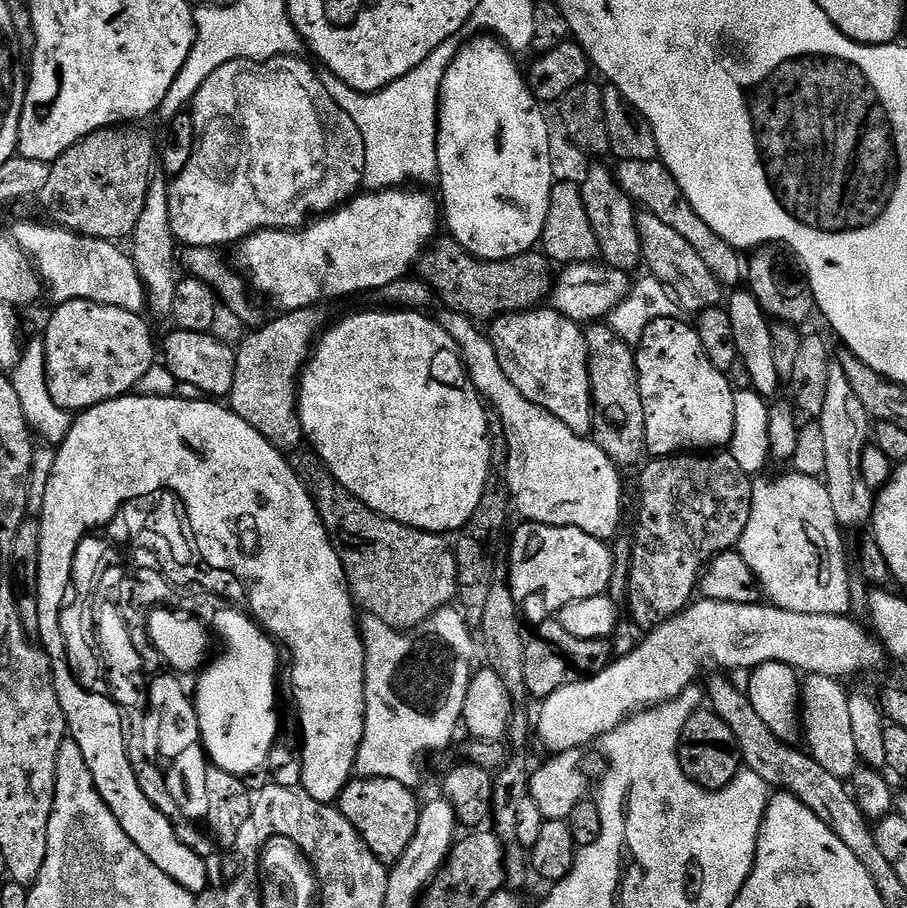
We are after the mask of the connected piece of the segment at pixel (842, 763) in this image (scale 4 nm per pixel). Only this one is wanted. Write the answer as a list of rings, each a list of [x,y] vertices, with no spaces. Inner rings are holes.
[[[813,676],[807,683],[802,688],[802,736],[803,739],[808,739],[808,748],[816,759],[815,767],[833,781],[851,781],[858,769],[858,757],[854,746],[854,725],[850,722],[849,693],[844,693],[840,680],[832,680],[829,676]]]

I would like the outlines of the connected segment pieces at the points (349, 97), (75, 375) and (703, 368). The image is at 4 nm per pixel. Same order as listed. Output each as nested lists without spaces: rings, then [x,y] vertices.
[[[421,66],[413,70],[401,80],[395,80],[389,88],[375,94],[361,94],[351,88],[342,92],[342,100],[336,107],[345,112],[358,126],[362,134],[362,142],[366,150],[363,187],[369,193],[386,193],[389,190],[400,190],[405,186],[422,186],[425,181],[435,181],[438,176],[438,150],[434,138],[434,94],[440,94],[441,77],[428,76],[427,67]]]
[[[88,310],[85,316],[56,316],[48,324],[48,333],[42,336],[42,359],[47,368],[49,394],[52,395],[53,402],[58,408],[63,408],[69,414],[84,414],[89,410],[96,410],[99,404],[108,404],[111,400],[116,400],[119,396],[127,394],[131,388],[136,388],[144,379],[150,376],[154,365],[158,360],[158,348],[152,345],[152,334],[148,330],[148,324],[143,319],[143,315],[136,315],[126,311],[115,310]]]
[[[695,331],[690,332],[660,332],[657,336],[649,335],[635,349],[636,357],[636,377],[638,378],[638,386],[640,387],[640,397],[642,398],[642,406],[644,411],[642,413],[644,421],[646,422],[646,430],[644,431],[644,443],[646,445],[646,452],[652,458],[672,458],[675,452],[688,452],[691,448],[720,448],[731,445],[732,435],[734,434],[734,402],[736,397],[734,395],[734,388],[728,385],[728,378],[725,373],[718,371],[710,361],[707,360],[700,346],[700,340]]]

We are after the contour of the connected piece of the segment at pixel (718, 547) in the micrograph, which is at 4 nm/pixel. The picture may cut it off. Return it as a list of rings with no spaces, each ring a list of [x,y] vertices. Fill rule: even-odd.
[[[696,460],[693,464],[672,464],[676,462],[652,462],[652,465],[644,472],[644,477],[640,480],[640,517],[636,520],[636,537],[630,540],[631,547],[631,563],[628,569],[628,583],[631,591],[640,595],[640,600],[648,608],[653,608],[656,612],[661,612],[661,617],[671,618],[687,609],[693,603],[692,595],[695,597],[698,592],[700,577],[705,571],[707,565],[713,563],[717,558],[723,557],[725,554],[739,545],[744,531],[750,522],[750,514],[752,513],[752,489],[753,481],[748,479],[739,468],[735,466],[727,466],[723,468],[720,464],[715,464],[712,460]]]

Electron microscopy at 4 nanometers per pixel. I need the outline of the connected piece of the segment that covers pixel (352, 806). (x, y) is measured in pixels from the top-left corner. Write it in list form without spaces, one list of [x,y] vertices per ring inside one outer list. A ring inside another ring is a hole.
[[[375,778],[361,779],[361,784],[357,782],[349,783],[344,789],[338,801],[339,815],[345,816],[356,828],[358,834],[366,842],[366,846],[374,855],[386,866],[395,866],[405,859],[408,847],[412,843],[417,843],[420,831],[420,817],[422,815],[421,805],[416,805],[413,789],[405,788],[402,784],[395,784],[393,780],[378,780]]]

